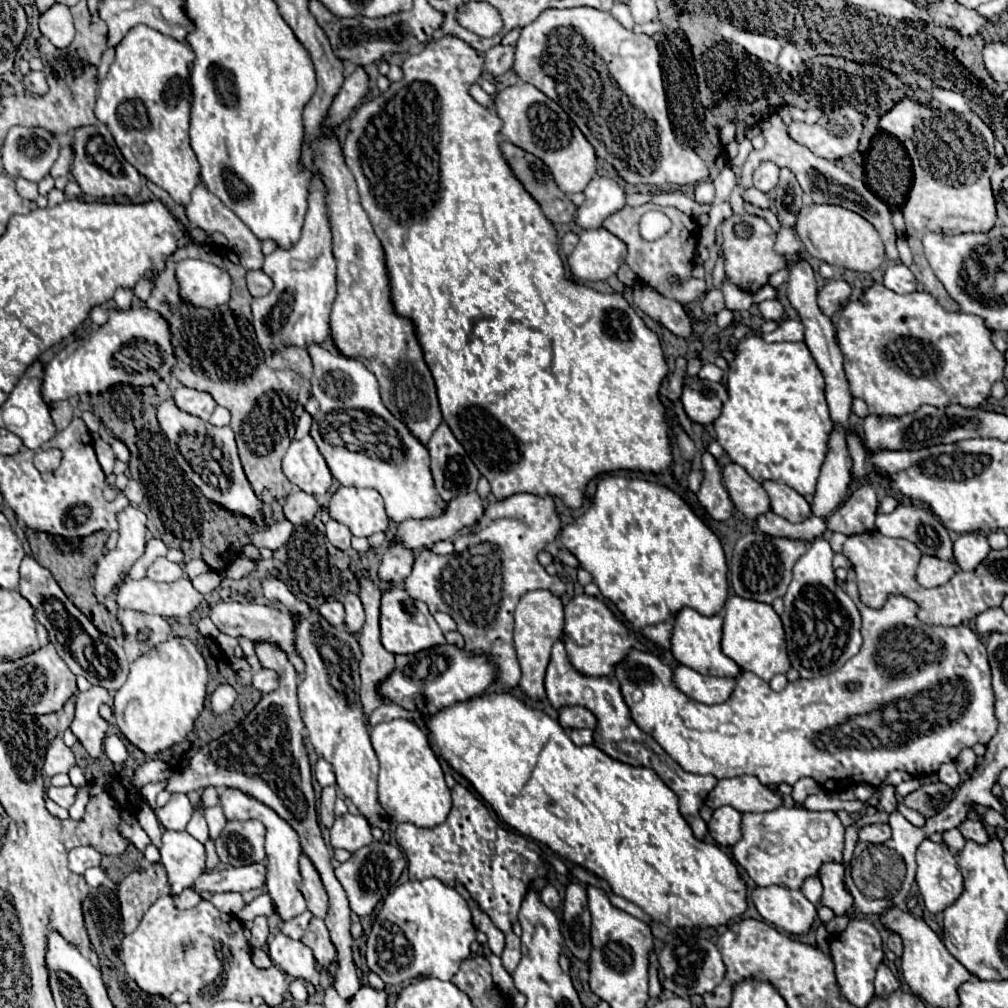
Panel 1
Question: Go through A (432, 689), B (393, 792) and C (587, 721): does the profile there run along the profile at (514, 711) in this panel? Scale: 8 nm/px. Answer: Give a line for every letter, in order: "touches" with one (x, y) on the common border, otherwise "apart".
A: touches (454, 704)
B: touches (430, 742)
C: touches (562, 726)

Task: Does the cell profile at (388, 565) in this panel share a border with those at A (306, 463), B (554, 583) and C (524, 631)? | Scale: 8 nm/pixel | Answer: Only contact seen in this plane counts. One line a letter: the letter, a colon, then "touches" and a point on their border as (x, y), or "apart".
A: apart
B: touches (411, 569)
C: apart

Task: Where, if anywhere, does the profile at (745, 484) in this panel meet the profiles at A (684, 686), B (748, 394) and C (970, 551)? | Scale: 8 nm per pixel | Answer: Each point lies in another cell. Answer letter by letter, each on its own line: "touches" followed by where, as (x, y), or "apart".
A: apart
B: touches (745, 470)
C: apart

